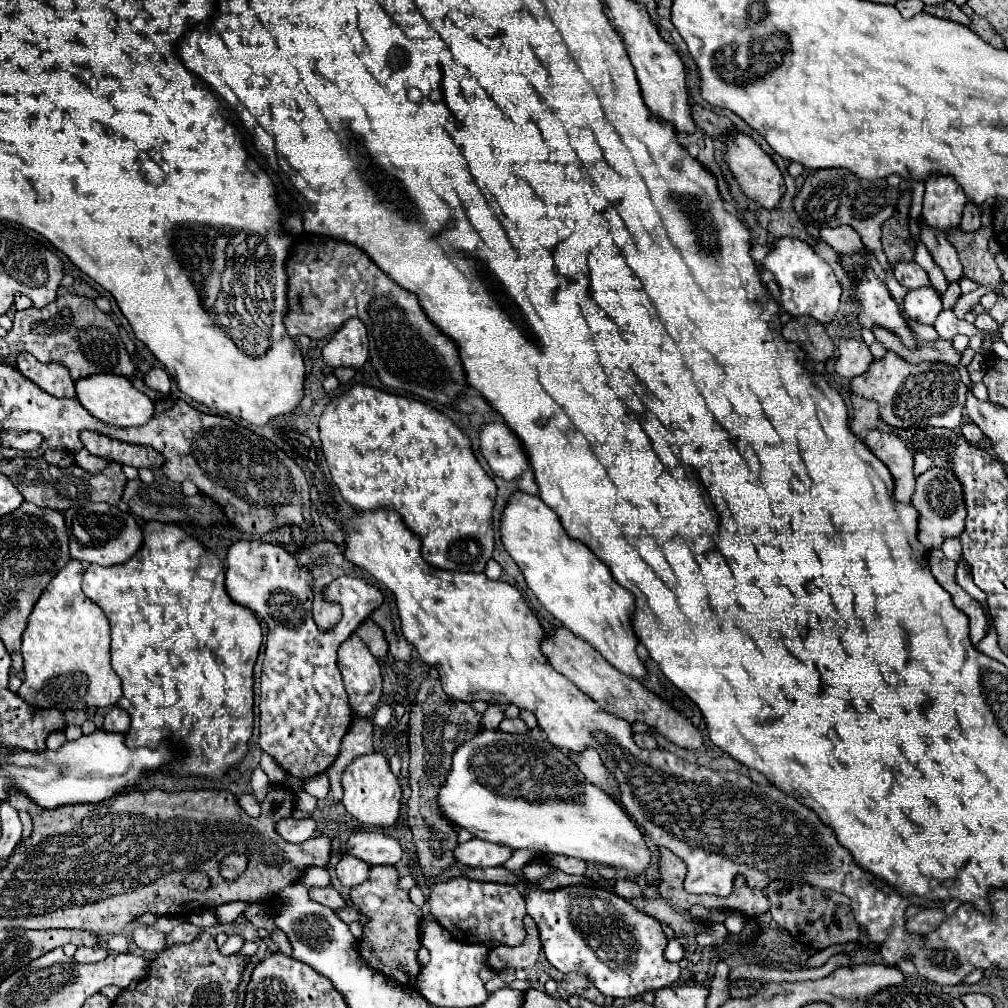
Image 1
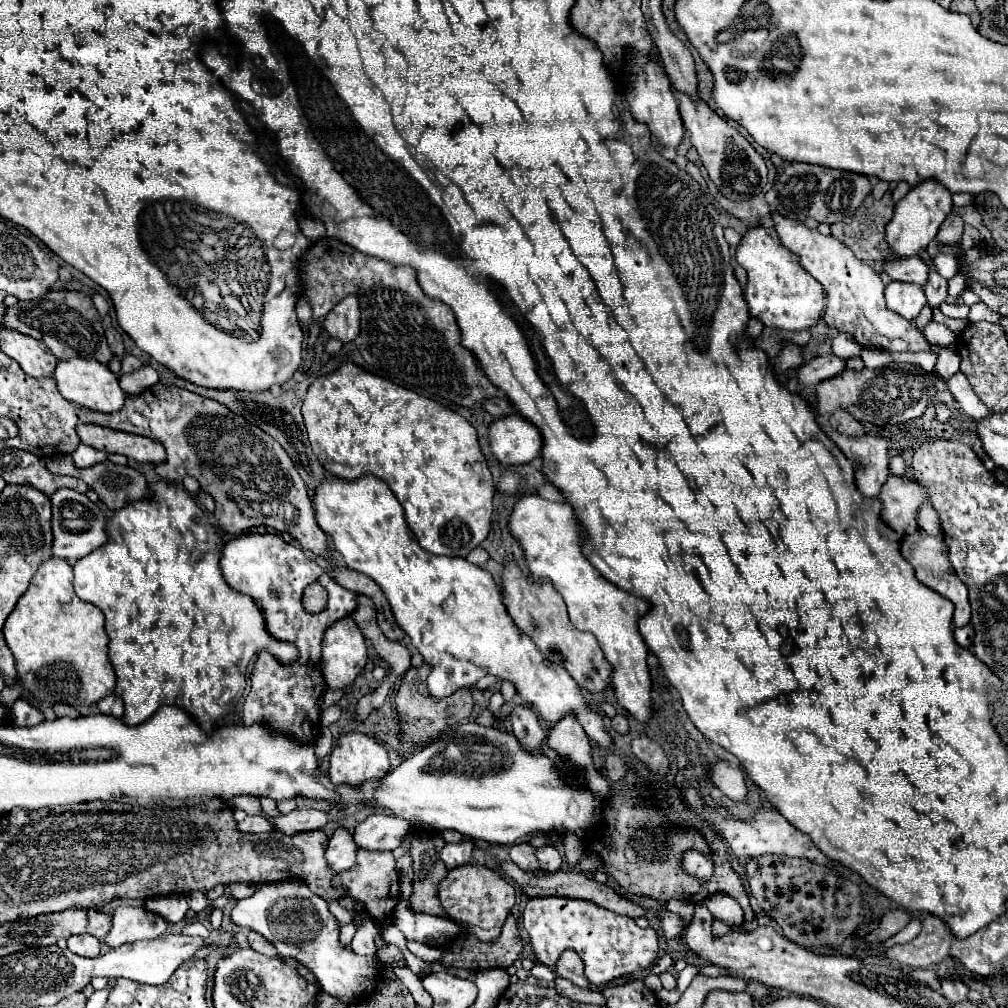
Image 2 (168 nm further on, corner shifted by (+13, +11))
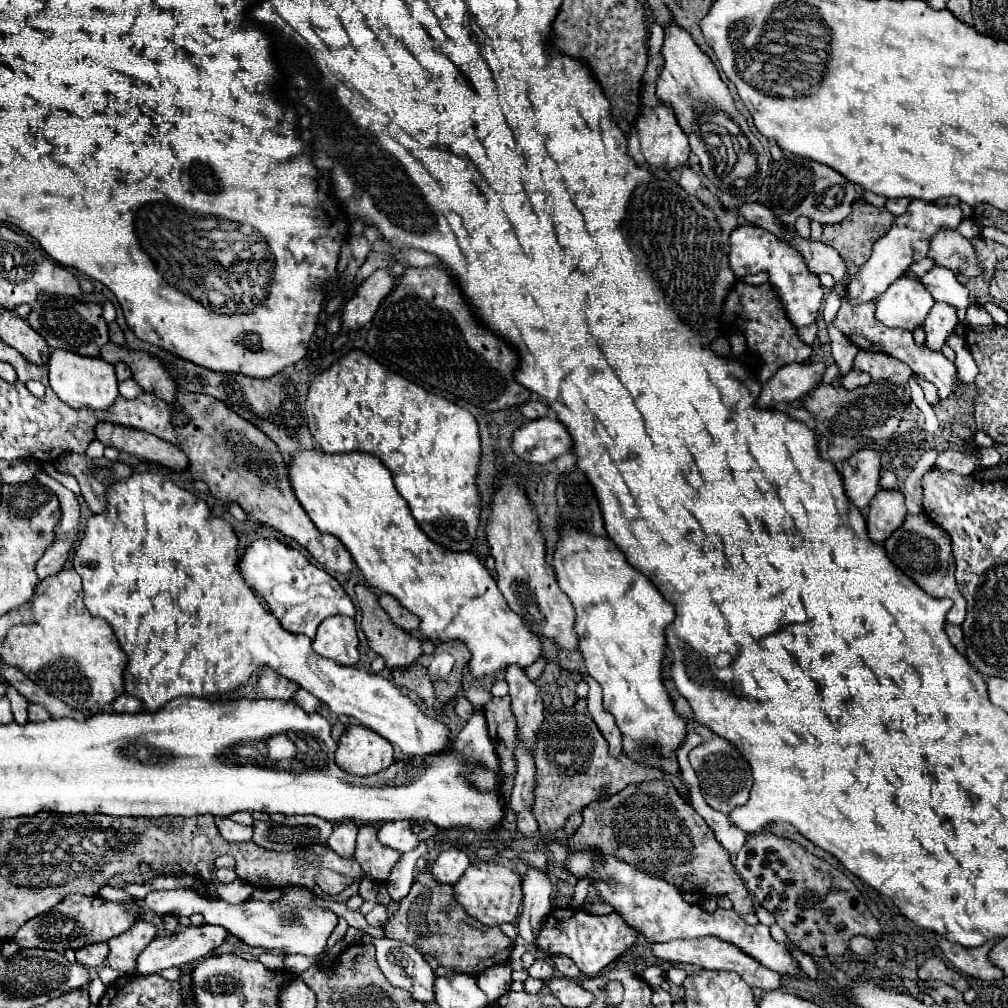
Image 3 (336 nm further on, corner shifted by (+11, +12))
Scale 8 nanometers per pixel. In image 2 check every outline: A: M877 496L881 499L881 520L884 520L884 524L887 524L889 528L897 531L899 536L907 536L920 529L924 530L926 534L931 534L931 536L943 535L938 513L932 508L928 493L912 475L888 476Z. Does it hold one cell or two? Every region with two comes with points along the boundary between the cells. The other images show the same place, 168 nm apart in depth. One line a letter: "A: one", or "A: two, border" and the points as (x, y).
A: two, border (929, 503), (925, 503), (917, 513), (917, 524), (921, 528)

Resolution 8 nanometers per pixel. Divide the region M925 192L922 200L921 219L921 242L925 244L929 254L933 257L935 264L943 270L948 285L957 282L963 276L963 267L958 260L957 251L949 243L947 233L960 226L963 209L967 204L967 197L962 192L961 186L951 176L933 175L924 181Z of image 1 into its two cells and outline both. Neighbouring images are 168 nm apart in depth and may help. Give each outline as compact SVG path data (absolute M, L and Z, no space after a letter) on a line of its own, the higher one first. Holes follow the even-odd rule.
M933 175L930 179L924 181L925 192L922 200L922 210L920 219L926 227L933 228L934 231L949 233L960 226L963 216L963 209L967 204L967 197L962 192L961 186L957 184L951 176Z
M922 222L920 225L921 242L929 250L935 264L943 270L948 285L960 280L963 276L963 267L958 260L957 251L954 251L954 247L947 239L947 233L934 231L933 228L926 227L926 224Z

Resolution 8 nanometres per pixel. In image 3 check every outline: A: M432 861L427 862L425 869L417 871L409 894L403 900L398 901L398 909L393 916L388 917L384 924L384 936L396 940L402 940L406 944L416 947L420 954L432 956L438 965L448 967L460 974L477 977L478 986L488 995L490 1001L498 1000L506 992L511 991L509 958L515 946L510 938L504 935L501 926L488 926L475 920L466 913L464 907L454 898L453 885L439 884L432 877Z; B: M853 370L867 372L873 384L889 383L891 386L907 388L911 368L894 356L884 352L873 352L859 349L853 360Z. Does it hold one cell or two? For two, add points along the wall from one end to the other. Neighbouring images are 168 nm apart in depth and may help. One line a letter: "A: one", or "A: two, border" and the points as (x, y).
A: two, border (508, 963), (495, 963), (482, 970), (476, 976)
B: one

